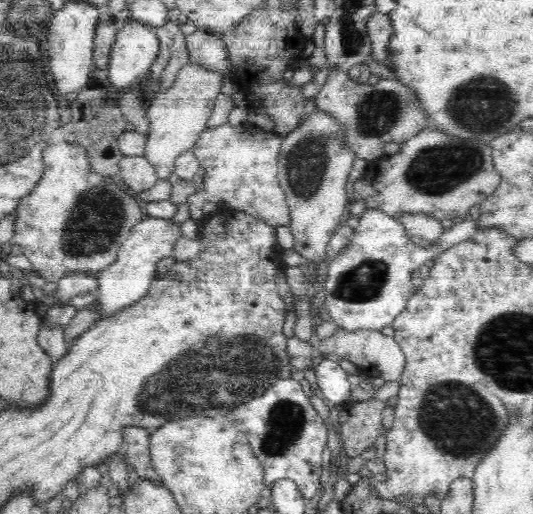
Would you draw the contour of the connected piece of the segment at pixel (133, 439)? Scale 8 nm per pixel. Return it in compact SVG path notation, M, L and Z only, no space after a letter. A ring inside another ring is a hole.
M134 426L126 427L122 431L122 437L124 440L123 452L126 457L125 465L132 465L134 467L136 478L158 482L158 472L150 463L150 430Z

